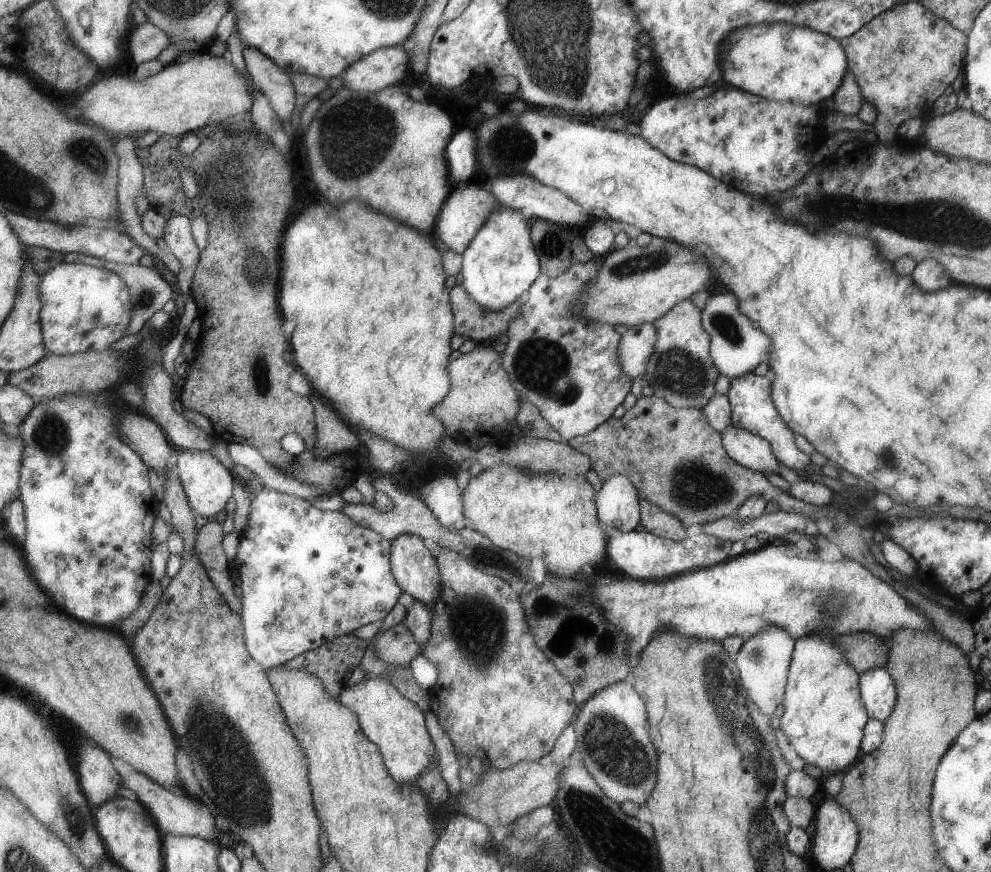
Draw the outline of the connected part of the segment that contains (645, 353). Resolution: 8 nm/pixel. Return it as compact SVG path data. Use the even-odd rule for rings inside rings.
M650 322L633 325L622 336L618 356L621 356L622 370L632 380L643 378L647 362L654 352L656 336L656 326Z

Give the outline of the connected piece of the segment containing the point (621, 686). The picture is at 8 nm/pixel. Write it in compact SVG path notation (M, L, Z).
M631 679L608 684L578 708L573 718L577 755L610 800L646 804L656 784L656 750L648 736L648 714Z

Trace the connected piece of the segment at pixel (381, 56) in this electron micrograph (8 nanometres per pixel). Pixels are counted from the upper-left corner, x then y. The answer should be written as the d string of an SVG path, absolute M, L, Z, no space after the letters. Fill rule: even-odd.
M402 46L379 48L354 62L346 74L342 90L352 92L378 92L398 85L408 72L408 52Z

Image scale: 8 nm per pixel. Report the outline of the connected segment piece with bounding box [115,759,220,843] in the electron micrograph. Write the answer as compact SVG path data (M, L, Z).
M116 759L115 763L118 772L122 776L122 786L136 792L138 800L154 816L157 828L161 829L162 834L200 837L208 842L216 843L220 830L216 830L214 814L202 802L198 802L198 798L191 795L188 796L186 793L178 793L175 790L166 789L161 784L148 778L145 774L134 770L126 761Z

